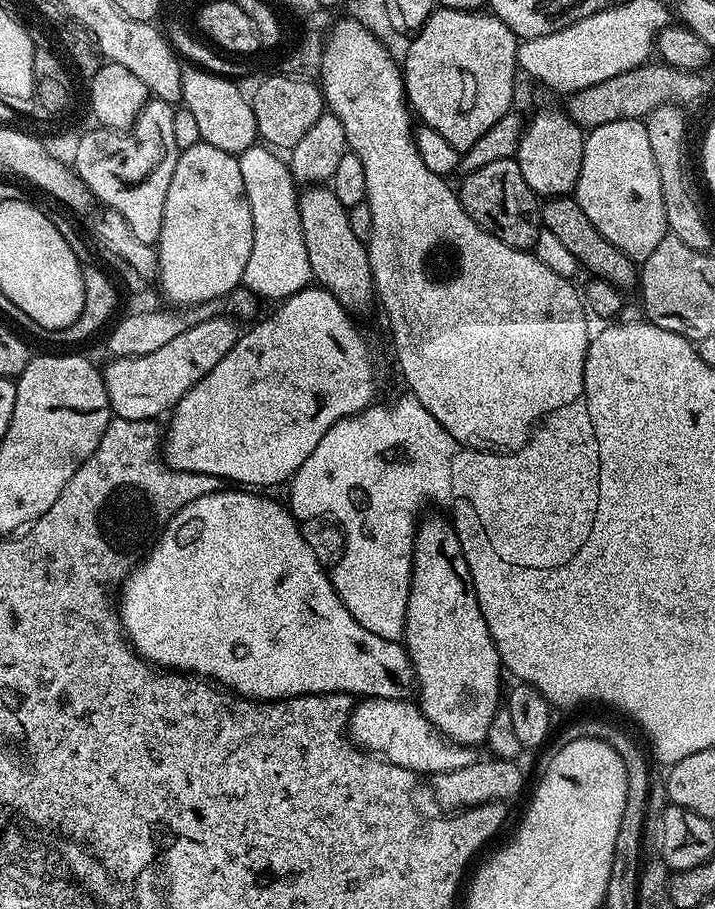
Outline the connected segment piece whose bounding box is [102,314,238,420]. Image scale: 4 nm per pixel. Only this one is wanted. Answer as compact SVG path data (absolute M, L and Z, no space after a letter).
M217 314L211 320L198 322L198 326L190 330L182 330L178 338L170 338L170 342L154 350L154 354L109 359L109 364L103 365L102 375L113 413L122 420L156 420L164 411L165 415L175 408L176 403L197 382L206 378L206 374L210 374L210 370L214 370L234 346L238 327L237 321L232 320Z

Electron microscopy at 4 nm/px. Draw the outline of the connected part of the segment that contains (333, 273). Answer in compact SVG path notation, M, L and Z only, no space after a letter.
M305 187L299 193L298 199L302 237L305 238L313 281L330 294L334 294L341 306L359 314L374 300L372 271L365 241L360 240L354 230L350 230L348 209L342 206L342 202L338 202L331 187Z

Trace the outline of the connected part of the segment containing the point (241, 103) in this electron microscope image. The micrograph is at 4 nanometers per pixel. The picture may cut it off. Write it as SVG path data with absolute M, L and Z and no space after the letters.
M188 66L182 72L182 106L190 110L190 115L198 125L198 134L203 143L218 146L218 150L226 150L239 154L255 145L258 140L252 101L239 88L235 79L219 76L203 68Z

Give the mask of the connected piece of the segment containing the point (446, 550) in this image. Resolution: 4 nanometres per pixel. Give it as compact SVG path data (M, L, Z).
M426 516L416 525L416 541L412 547L410 594L406 602L402 643L408 650L412 669L416 672L415 687L418 689L418 696L420 692L420 712L452 743L480 746L487 741L490 722L494 722L494 714L502 707L500 655L480 609L472 585L470 566L466 566L462 542L458 542L456 529L445 517L443 520L440 516Z

